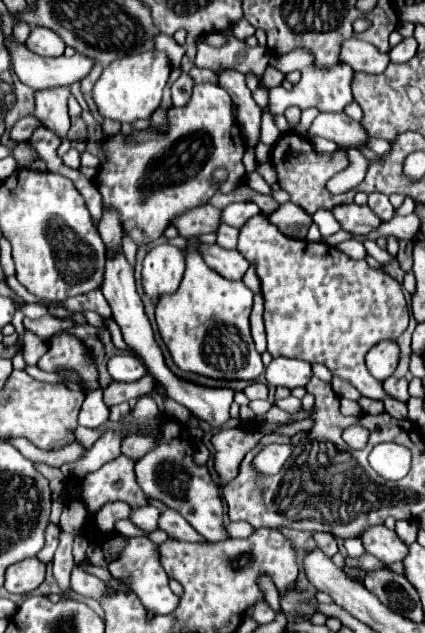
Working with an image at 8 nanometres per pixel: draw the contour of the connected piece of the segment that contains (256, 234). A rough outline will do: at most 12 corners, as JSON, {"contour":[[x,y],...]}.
{"contour":[[246,220],[268,352],[324,364],[406,418],[364,356],[408,328],[400,284]]}

